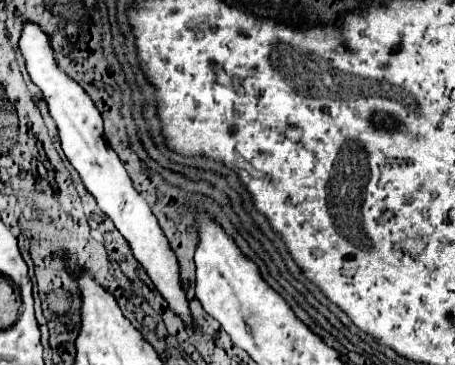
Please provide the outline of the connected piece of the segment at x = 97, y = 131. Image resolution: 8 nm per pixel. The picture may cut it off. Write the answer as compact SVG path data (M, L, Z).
M30 19L22 23L22 35L18 41L18 47L22 51L22 57L26 61L28 75L32 83L42 91L44 101L48 103L50 115L56 121L62 149L72 163L72 167L78 171L84 187L94 195L98 207L114 221L116 229L122 233L122 237L130 243L134 257L144 265L146 273L154 281L156 289L162 293L162 297L168 301L172 311L184 321L184 325L190 325L190 311L186 293L178 281L178 261L176 255L170 251L168 239L164 237L156 217L152 215L148 203L142 199L142 195L132 187L132 181L122 167L118 155L108 145L104 137L104 125L100 111L92 103L92 99L86 95L86 91L76 83L68 73L64 73L54 57L54 49L50 43L50 35L42 31L42 27Z

